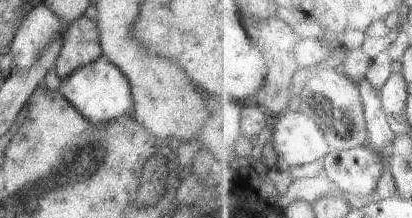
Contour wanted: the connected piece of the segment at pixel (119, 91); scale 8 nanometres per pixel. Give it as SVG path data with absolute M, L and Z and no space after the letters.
M103 56L71 72L61 81L59 92L94 125L108 123L125 115L135 118L127 77Z

